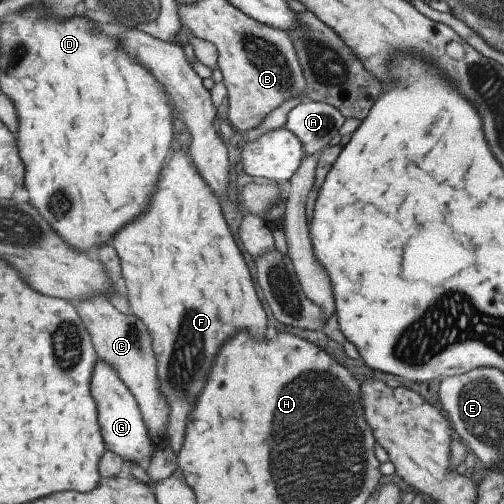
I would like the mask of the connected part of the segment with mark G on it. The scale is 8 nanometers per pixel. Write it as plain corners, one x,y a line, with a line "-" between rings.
99,358
93,364
89,390
91,390
91,398
95,402
95,408
97,408
97,422
99,422
105,449
115,453
123,462
145,466
153,456
155,444
150,440
148,431
142,423
141,414
131,392
119,380
117,372

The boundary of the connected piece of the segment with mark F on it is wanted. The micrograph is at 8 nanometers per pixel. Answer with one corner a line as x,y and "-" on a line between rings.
175,150
168,157
167,165
161,166
157,174
159,182
157,192
151,198
151,208
141,218
125,224
115,236
111,236
109,243
118,257
123,291
131,306
131,315
139,318
149,332
151,350
157,364
159,392
171,406
163,443
173,452
179,453
187,416
195,404
195,398
199,396
199,390
205,384
203,380
211,370
217,350
223,342
241,330
245,330
255,340
263,340
267,320
245,260
221,214
218,198
195,170
187,152

